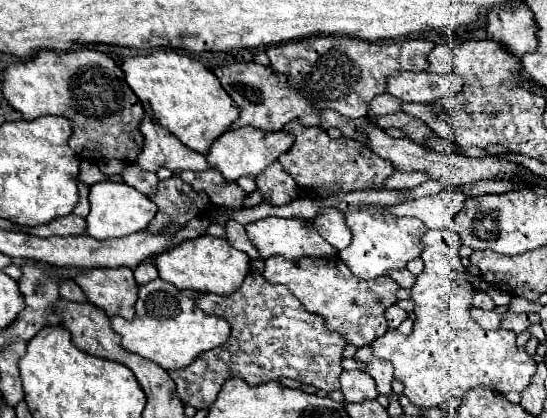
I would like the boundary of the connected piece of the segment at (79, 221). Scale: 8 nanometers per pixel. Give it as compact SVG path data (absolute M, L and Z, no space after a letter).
M71 213L71 215L65 215L65 217L57 217L53 219L51 223L47 225L39 225L39 227L23 227L25 233L33 233L33 235L39 235L41 237L49 237L49 235L58 235L58 236L71 236L71 235L80 235L84 234L86 231L87 223L83 217Z

